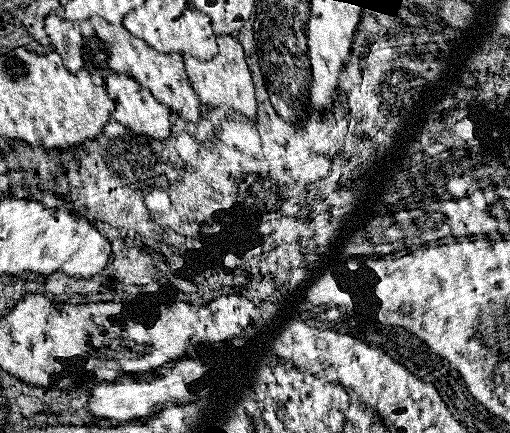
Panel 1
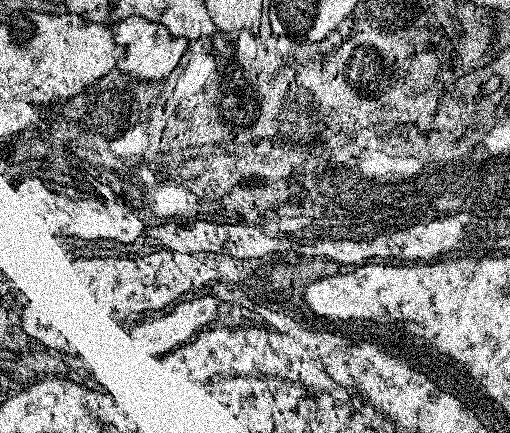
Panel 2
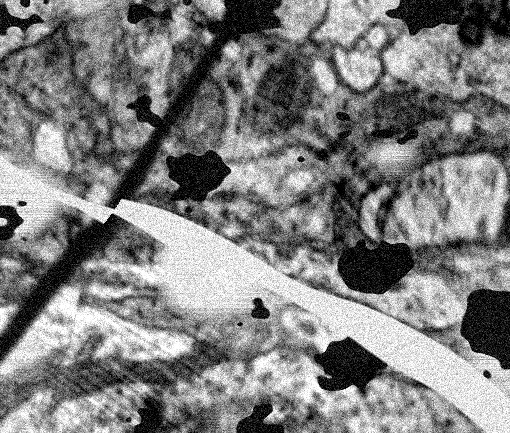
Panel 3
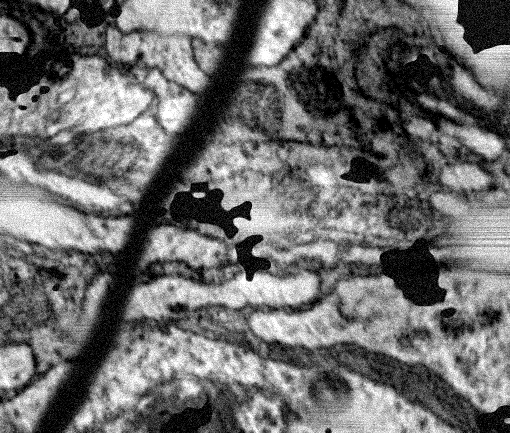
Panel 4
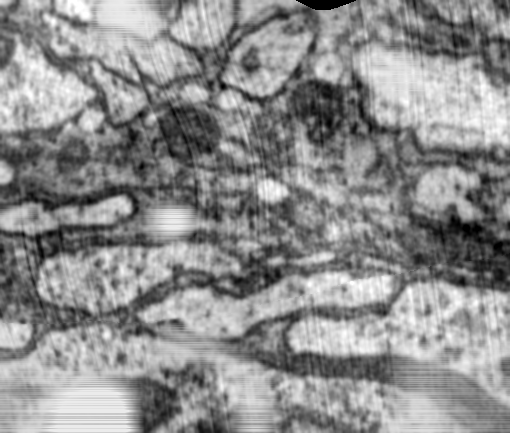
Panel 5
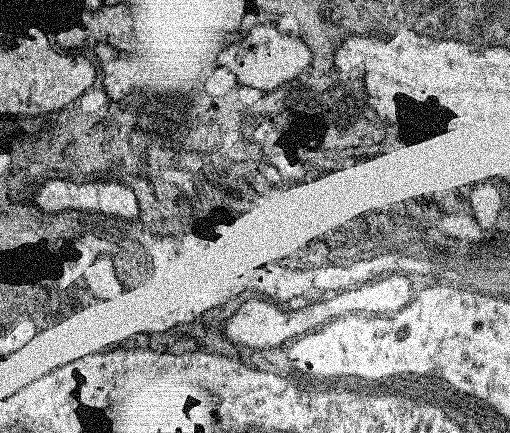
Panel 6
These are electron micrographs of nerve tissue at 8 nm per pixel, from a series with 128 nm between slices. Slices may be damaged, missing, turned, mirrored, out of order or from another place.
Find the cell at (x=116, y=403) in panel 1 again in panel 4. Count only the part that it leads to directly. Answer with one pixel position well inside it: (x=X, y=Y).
(x=171, y=299)

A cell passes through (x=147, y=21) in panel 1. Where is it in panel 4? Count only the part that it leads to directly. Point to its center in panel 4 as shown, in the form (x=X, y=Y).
(x=202, y=7)

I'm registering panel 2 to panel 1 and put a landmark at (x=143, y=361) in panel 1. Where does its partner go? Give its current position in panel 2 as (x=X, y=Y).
(x=155, y=304)

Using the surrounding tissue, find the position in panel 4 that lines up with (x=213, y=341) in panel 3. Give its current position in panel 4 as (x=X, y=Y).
(x=237, y=317)

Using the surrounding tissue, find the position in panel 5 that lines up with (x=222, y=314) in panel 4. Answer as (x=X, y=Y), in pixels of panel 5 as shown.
(x=268, y=325)

